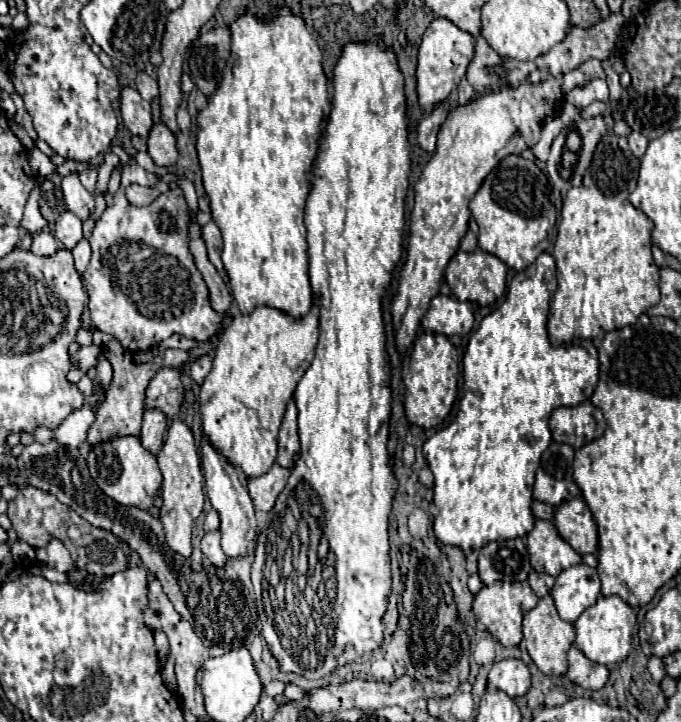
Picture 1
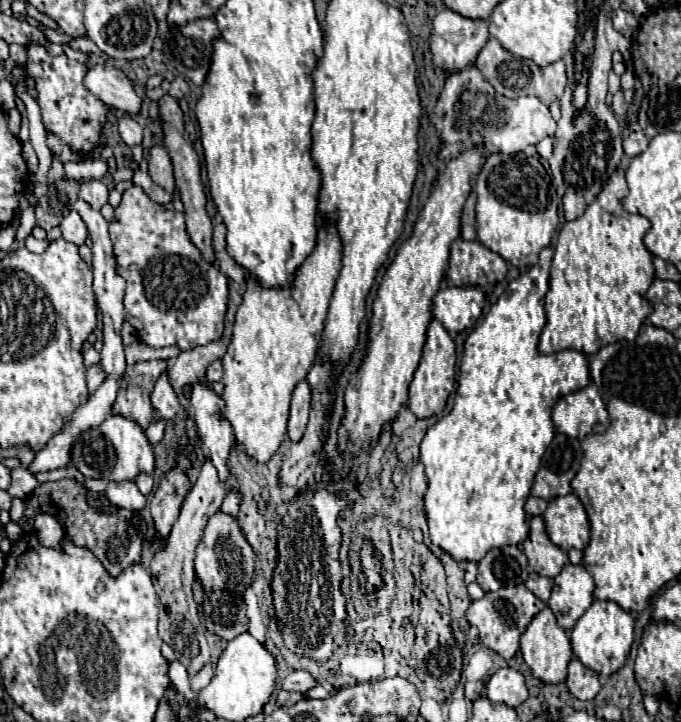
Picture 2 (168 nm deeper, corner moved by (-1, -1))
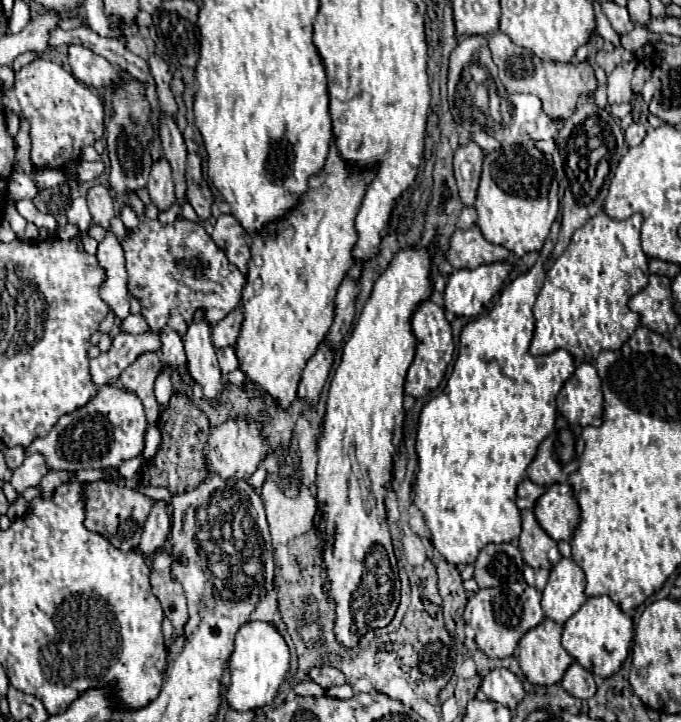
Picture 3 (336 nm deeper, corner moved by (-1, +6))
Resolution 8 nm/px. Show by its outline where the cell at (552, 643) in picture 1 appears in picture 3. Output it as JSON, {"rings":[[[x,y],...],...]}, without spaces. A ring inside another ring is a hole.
{"rings":[[[545,618],[521,638],[517,660],[521,672],[531,684],[557,684],[573,662],[571,654],[561,646],[561,630],[561,624]]]}

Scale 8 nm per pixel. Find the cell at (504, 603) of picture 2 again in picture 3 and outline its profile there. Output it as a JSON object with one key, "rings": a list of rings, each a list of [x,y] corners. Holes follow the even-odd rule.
{"rings":[[[515,582],[509,586],[493,588],[493,590],[479,590],[475,596],[469,598],[465,606],[465,622],[475,630],[475,642],[481,652],[489,658],[507,658],[513,656],[517,642],[545,620],[543,608],[539,604],[541,592],[537,588],[527,586],[525,582]]]}

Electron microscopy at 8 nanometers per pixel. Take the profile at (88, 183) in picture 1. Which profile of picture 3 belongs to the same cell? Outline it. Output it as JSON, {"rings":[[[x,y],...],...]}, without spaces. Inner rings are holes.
{"rings":[[[97,184],[89,190],[87,194],[87,202],[89,202],[89,210],[93,214],[93,222],[109,228],[111,226],[111,218],[115,216],[115,208],[113,208],[113,198],[109,194],[109,188]]]}

